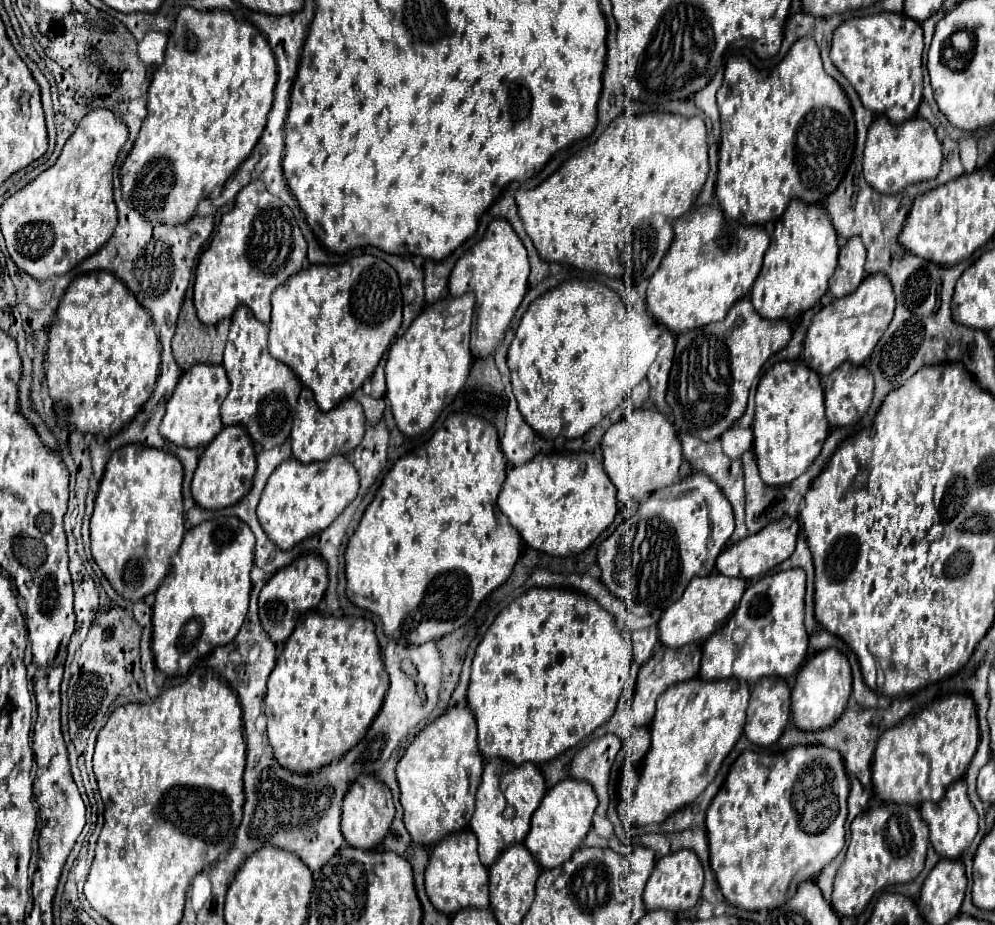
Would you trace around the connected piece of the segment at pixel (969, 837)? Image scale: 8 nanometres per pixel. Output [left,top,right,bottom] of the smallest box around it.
[921,779,979,859]

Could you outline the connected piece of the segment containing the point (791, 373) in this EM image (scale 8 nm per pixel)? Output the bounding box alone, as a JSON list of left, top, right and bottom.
[753,361,829,485]

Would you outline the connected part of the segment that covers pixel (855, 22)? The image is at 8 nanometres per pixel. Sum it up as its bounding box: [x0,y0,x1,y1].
[831,13,923,125]

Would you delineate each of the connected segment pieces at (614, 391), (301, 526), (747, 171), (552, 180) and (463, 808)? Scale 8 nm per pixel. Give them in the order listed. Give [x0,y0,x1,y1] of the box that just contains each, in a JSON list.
[[507,279,663,439],[257,455,359,549],[715,39,855,225],[515,113,709,281],[397,705,483,847]]

